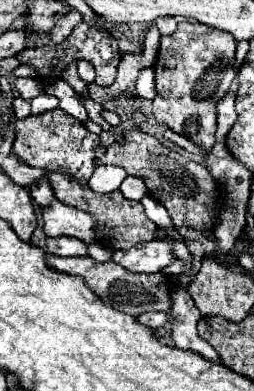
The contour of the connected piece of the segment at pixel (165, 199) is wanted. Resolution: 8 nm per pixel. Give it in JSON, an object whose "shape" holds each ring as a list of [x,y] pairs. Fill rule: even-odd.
{"shape":[[[127,130],[123,136],[123,142],[115,142],[113,146],[107,148],[107,152],[101,158],[95,158],[95,164],[115,164],[115,162],[117,166],[125,168],[127,174],[141,176],[145,180],[149,196],[153,196],[167,208],[175,228],[187,240],[187,248],[194,258],[193,269],[187,273],[185,279],[181,279],[181,275],[176,277],[179,286],[187,287],[195,278],[195,274],[199,272],[203,258],[209,254],[217,254],[215,240],[211,238],[213,218],[215,218],[217,198],[219,198],[213,176],[207,172],[203,164],[187,160],[179,152],[163,146],[155,136],[141,130]]]}

